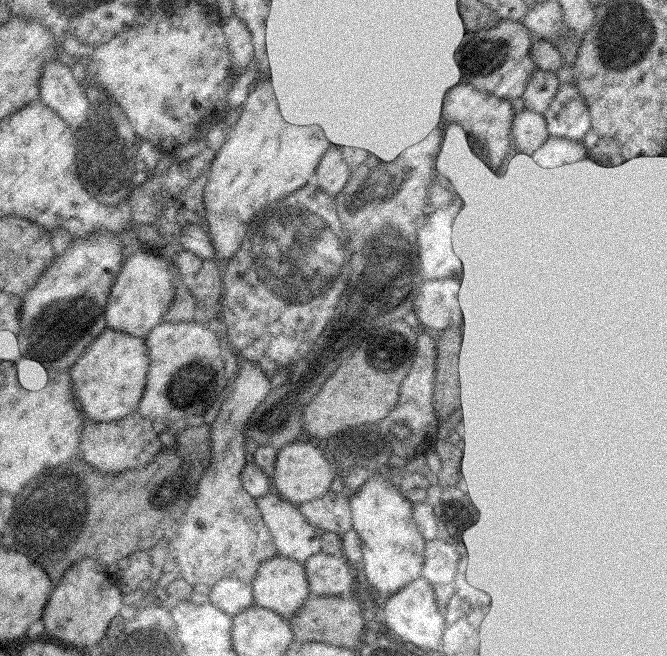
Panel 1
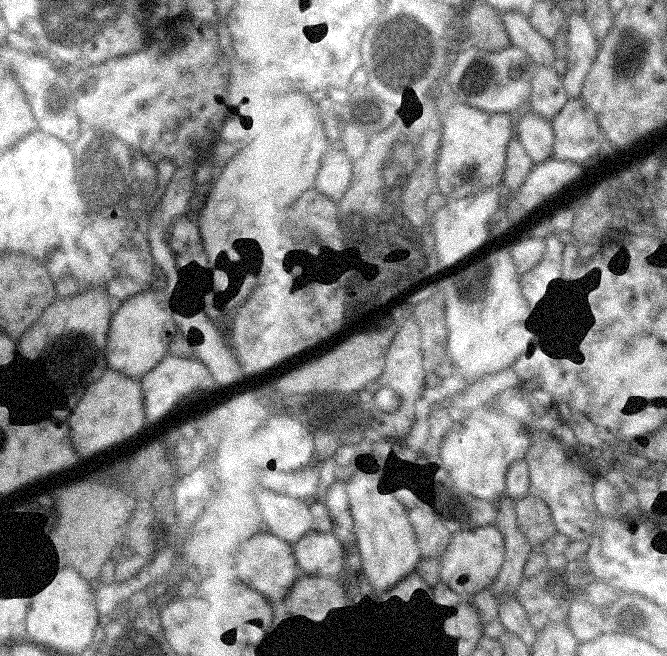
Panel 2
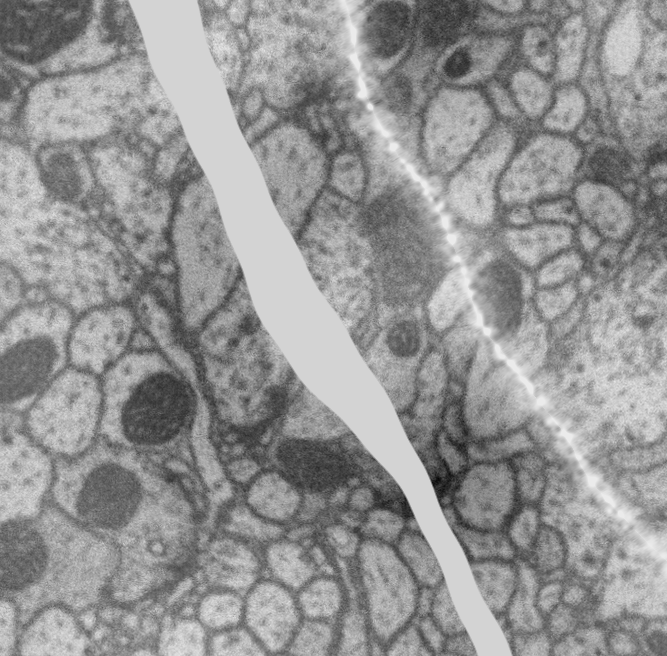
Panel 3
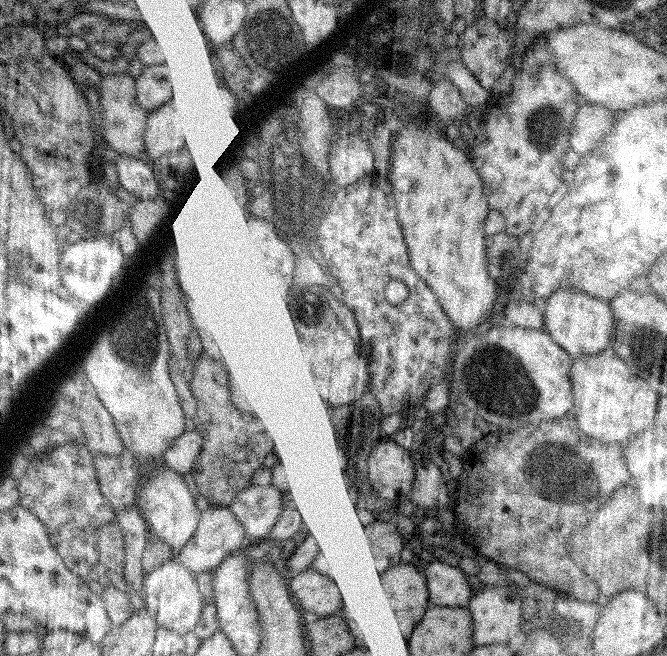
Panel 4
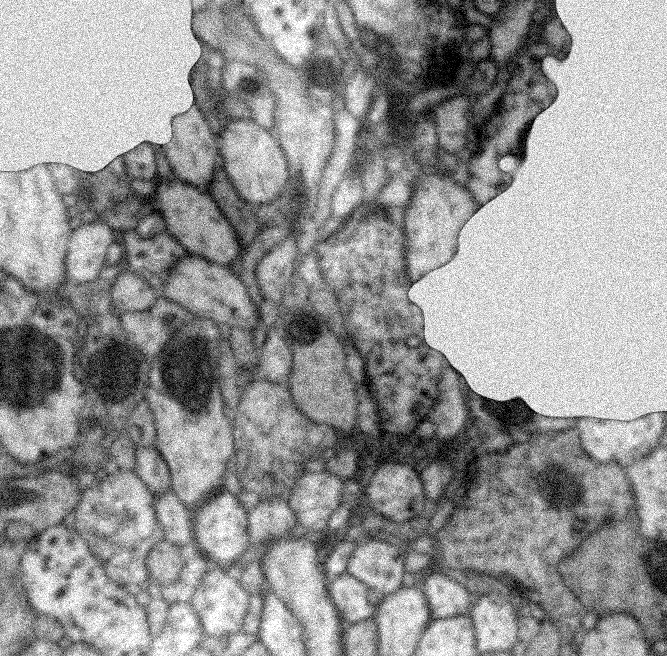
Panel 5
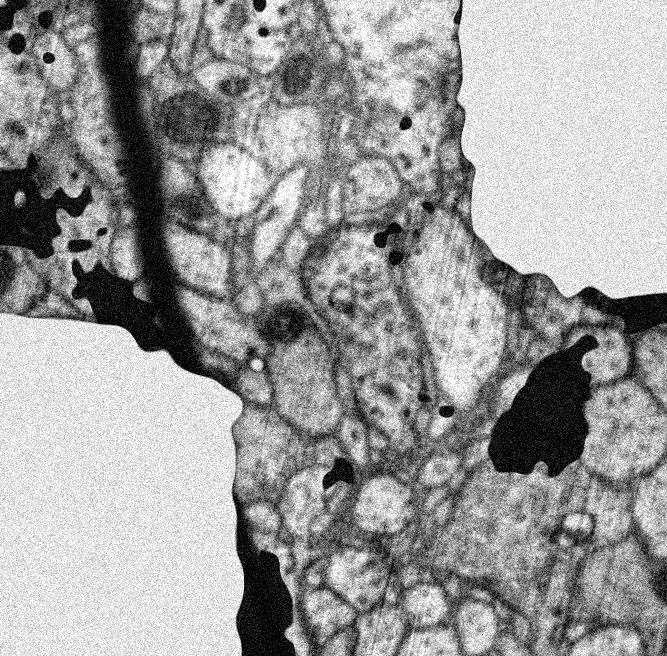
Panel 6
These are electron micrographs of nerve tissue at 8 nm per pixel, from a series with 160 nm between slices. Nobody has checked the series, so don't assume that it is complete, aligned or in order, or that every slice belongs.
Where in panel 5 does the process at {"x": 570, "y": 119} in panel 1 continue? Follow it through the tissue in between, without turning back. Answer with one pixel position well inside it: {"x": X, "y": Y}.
{"x": 139, "y": 158}

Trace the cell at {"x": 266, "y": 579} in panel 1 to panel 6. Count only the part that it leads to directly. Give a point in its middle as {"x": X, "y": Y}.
{"x": 380, "y": 632}

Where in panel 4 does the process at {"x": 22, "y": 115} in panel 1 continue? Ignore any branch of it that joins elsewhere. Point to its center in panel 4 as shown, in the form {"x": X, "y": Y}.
{"x": 656, "y": 182}

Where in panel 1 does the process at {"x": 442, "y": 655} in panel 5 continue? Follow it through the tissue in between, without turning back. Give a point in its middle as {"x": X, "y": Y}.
{"x": 259, "y": 637}

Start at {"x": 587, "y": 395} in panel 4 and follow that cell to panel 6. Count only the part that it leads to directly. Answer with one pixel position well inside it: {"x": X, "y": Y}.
{"x": 623, "y": 434}

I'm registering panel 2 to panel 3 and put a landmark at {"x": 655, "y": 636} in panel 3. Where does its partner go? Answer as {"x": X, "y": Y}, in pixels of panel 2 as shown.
{"x": 627, "y": 620}

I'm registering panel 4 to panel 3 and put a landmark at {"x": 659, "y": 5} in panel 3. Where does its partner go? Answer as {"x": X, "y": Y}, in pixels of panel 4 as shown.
{"x": 14, "y": 50}

